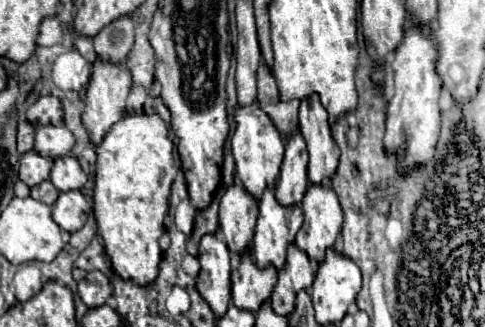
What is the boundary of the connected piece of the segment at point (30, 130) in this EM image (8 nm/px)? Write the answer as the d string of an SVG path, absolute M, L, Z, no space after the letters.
M28 120L18 122L18 152L30 152L34 148L34 132L36 128Z

